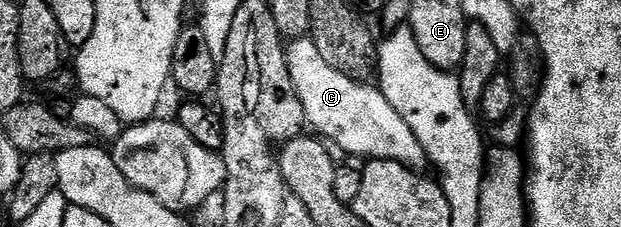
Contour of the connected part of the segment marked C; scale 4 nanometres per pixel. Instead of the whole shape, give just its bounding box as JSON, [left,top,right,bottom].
[286,36,428,170]

